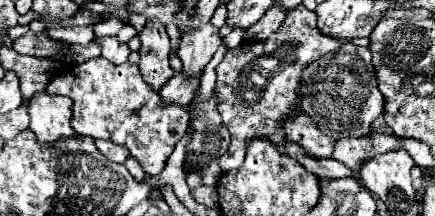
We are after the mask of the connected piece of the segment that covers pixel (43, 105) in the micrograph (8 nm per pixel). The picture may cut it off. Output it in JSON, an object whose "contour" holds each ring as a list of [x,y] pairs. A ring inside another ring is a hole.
{"contour":[[[36,93],[30,105],[32,109],[30,129],[36,133],[38,141],[50,143],[60,137],[76,135],[76,131],[70,125],[72,107],[74,107],[74,101],[66,95]]]}

